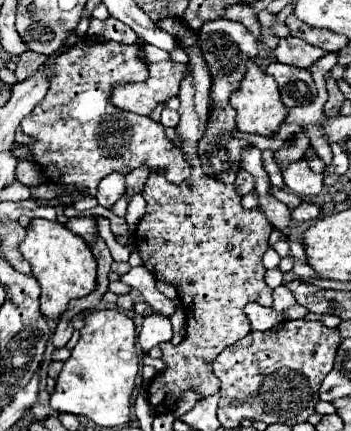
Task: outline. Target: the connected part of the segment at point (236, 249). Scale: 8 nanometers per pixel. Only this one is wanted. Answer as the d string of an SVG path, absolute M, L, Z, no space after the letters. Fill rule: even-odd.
M199 46L187 48L187 54L189 76L181 82L181 106L177 110L181 122L177 132L183 140L181 150L187 154L187 160L191 160L193 172L189 180L179 186L167 182L161 172L151 172L143 190L147 216L135 230L135 240L139 240L137 248L145 268L149 268L149 272L153 272L157 278L173 284L179 292L181 304L189 306L185 312L187 338L179 346L173 346L171 342L159 344L167 370L157 374L149 386L151 402L159 412L173 410L181 392L189 388L201 392L203 396L217 394L219 378L211 368L215 356L251 332L243 306L247 302L257 302L267 308L273 304L273 290L265 284L265 268L261 266L261 258L269 248L267 240L273 228L263 212L257 208L245 210L241 206L241 194L237 194L235 184L223 184L201 170L197 144L209 118L211 76ZM153 396L161 396L163 400L157 402Z

